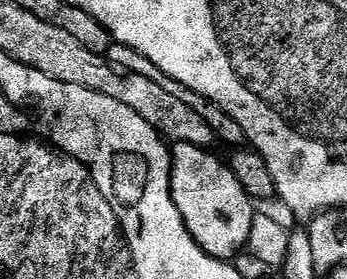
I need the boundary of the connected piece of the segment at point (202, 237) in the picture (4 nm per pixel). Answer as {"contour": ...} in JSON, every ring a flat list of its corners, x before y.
{"contour":[[174,143,170,161,170,195,174,199,176,209,184,221,190,235,214,259,233,260,246,247,248,233,252,229,252,221,256,214,255,204,246,195,240,181,234,176,231,168,221,163,209,150,192,144]]}

